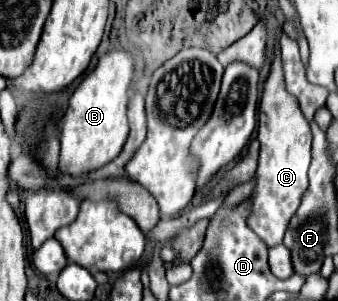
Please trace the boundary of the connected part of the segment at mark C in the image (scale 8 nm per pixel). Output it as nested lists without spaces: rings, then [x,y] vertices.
[[[276,45],[276,59],[272,63],[270,77],[264,83],[264,95],[260,101],[260,117],[258,117],[258,139],[260,139],[260,159],[256,169],[256,187],[252,191],[250,203],[250,215],[248,215],[248,227],[270,247],[280,245],[284,239],[284,233],[288,229],[288,223],[292,215],[296,213],[296,207],[300,207],[300,199],[304,191],[308,189],[308,167],[310,167],[310,153],[312,153],[312,133],[310,125],[304,119],[302,111],[298,109],[296,99],[286,93],[284,89],[284,77],[282,77],[282,65],[278,57],[278,45]]]

